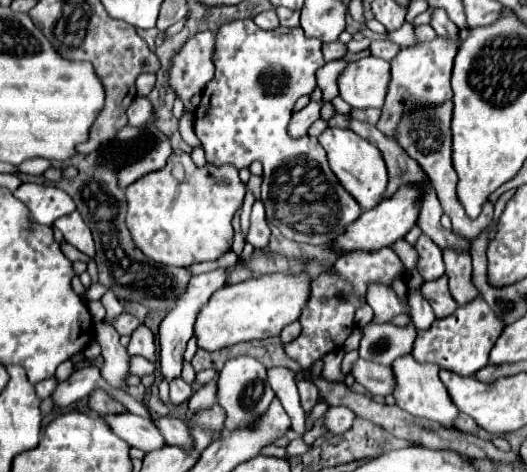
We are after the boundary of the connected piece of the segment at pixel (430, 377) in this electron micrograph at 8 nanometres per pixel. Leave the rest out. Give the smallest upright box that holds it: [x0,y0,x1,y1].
[392,353,458,427]

